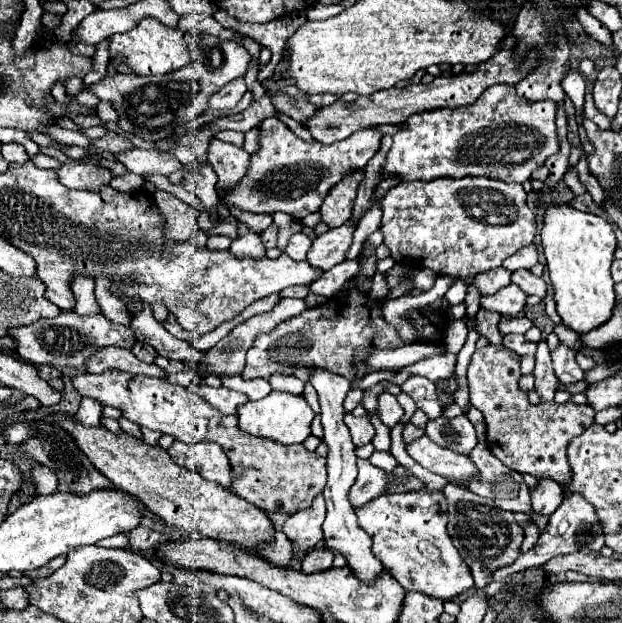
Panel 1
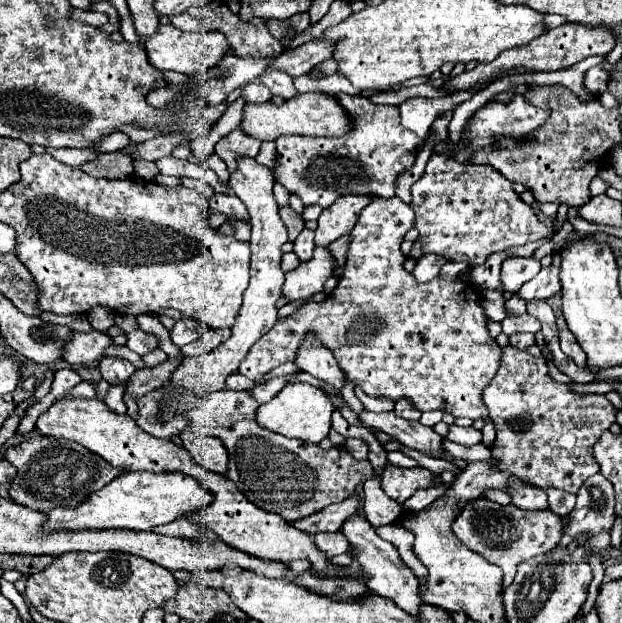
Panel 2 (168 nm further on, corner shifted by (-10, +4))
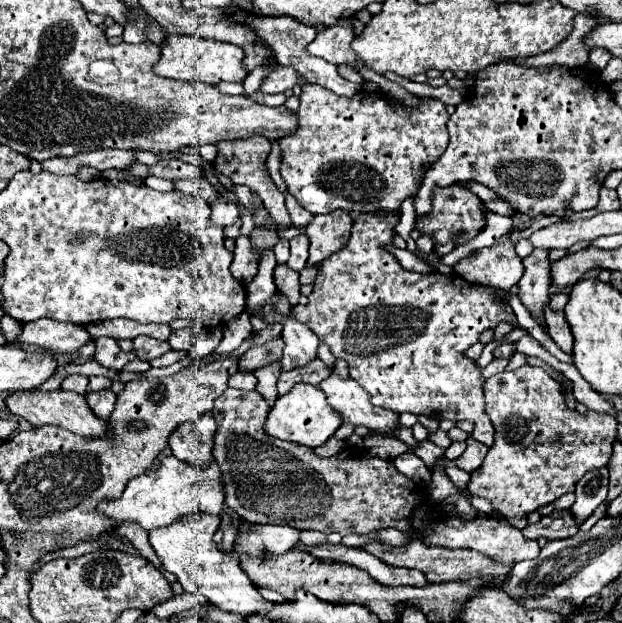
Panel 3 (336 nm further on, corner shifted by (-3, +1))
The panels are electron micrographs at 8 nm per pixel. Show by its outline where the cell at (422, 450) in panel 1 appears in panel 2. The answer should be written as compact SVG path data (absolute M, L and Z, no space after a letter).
M369 410L359 414L363 426L379 428L387 432L389 436L397 438L401 444L415 448L427 456L433 458L443 458L447 452L443 448L443 438L429 426L423 426L419 420L409 422L403 418L397 418L393 412L383 412L383 414L373 414Z

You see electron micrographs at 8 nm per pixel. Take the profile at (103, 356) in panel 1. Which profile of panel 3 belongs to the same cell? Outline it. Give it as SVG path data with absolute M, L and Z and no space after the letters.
M36 319L22 325L22 331L16 335L16 341L36 345L54 353L76 353L82 345L90 341L90 335L82 325Z

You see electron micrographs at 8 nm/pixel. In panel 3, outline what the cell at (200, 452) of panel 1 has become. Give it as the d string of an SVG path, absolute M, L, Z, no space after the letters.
M212 411L202 413L194 421L182 423L172 431L168 437L168 447L174 457L194 463L194 465L208 465L212 461L212 447L214 447L214 433L216 433L216 419Z

